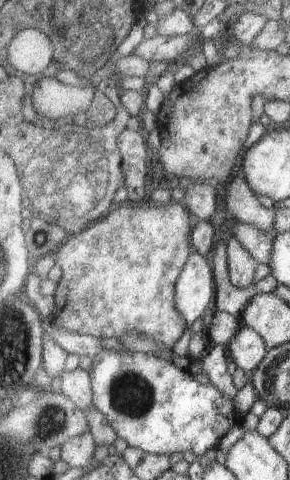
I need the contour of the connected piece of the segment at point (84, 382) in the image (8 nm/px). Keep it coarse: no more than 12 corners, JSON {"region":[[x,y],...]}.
{"region":[[65,370],[63,394],[85,412],[94,406],[89,371]]}

